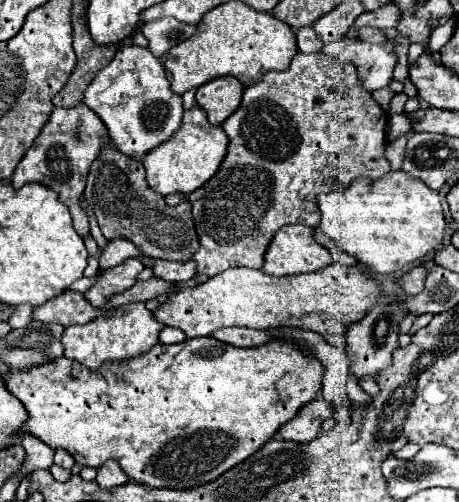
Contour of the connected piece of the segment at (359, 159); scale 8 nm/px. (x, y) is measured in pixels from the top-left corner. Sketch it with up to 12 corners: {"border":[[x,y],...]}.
{"border":[[348,61],[244,89],[188,201],[198,273],[262,269],[316,197],[380,179],[388,115]]}

